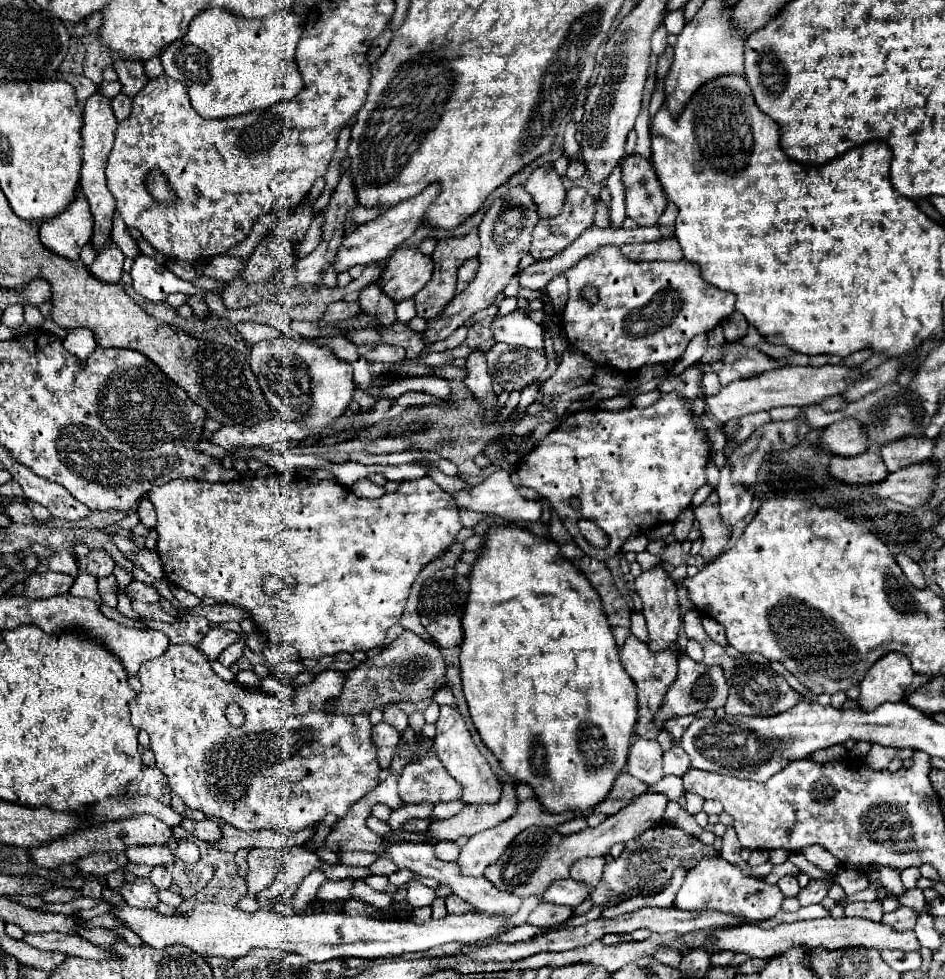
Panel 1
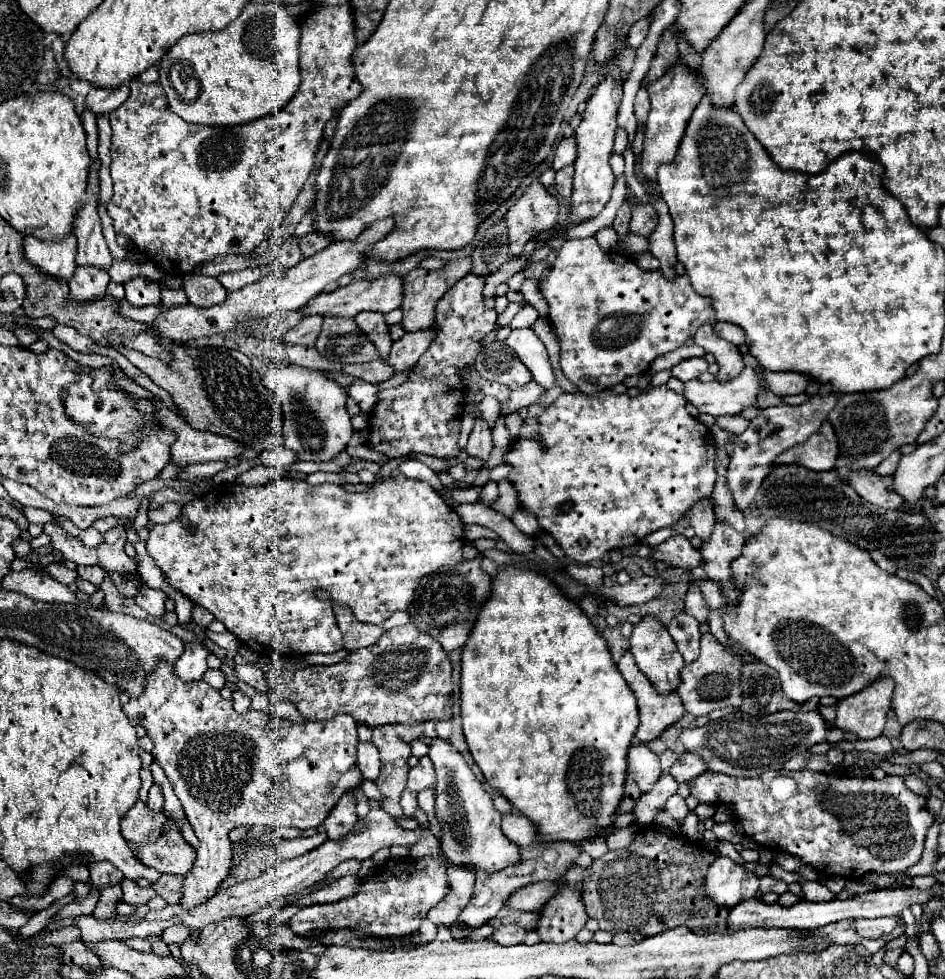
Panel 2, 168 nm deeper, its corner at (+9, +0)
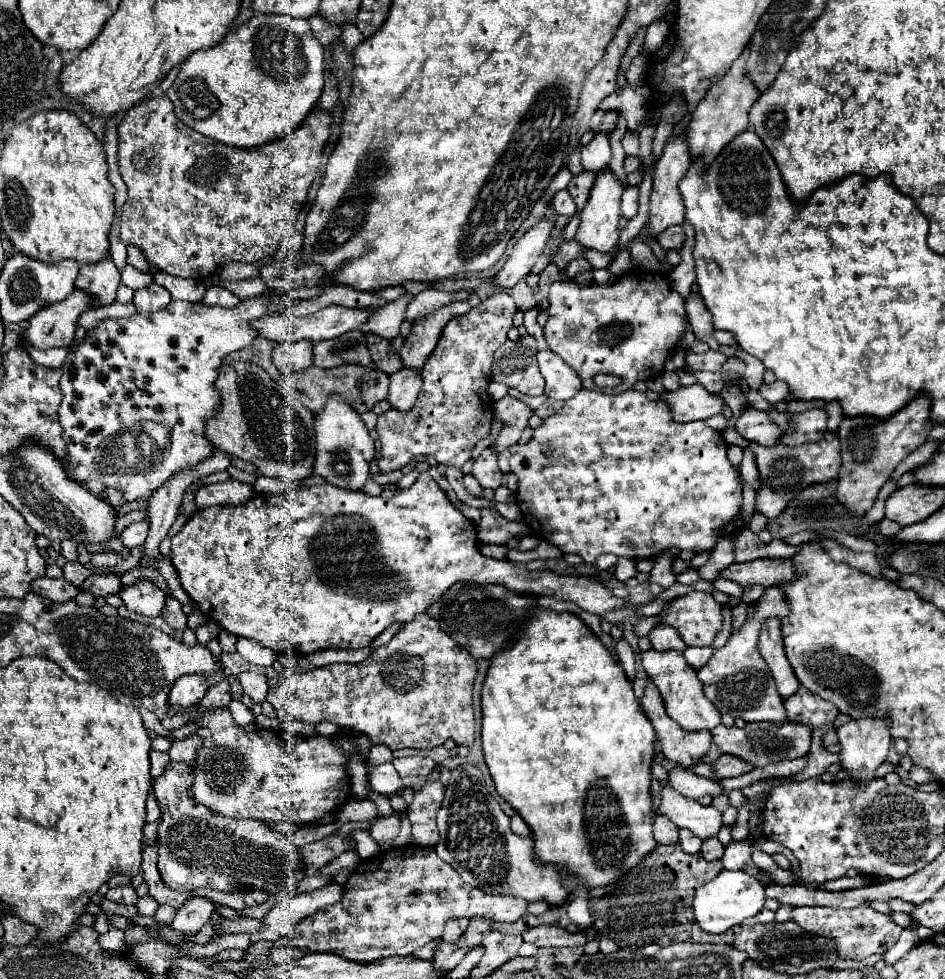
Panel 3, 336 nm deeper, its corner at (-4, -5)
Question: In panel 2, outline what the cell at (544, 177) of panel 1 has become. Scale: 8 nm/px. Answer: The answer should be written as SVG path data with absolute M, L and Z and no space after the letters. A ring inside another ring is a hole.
M534 183L506 213L508 225L508 255L520 257L524 245L536 235L548 231L558 217L558 199L540 183Z

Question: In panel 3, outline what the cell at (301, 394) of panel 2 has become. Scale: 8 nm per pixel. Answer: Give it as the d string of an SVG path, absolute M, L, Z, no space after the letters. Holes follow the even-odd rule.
M329 396L325 408L321 408L321 412L315 412L313 428L315 428L315 444L317 444L313 474L323 476L333 486L361 490L369 476L369 462L375 458L375 444L361 416L357 416L357 412L353 412L353 408L345 404L345 400L337 400L337 396Z

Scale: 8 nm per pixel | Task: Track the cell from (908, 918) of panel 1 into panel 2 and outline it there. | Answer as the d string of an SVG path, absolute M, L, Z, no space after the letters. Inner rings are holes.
M878 917L878 919L856 919L858 935L866 939L878 939L890 933L898 925L896 917Z

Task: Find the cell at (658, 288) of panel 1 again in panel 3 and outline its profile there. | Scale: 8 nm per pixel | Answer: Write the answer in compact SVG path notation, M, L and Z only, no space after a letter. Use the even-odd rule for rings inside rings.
M623 274L613 284L579 284L575 280L557 280L549 286L551 314L547 320L545 338L553 352L557 352L579 376L581 384L587 390L599 390L593 384L593 376L597 374L611 374L621 378L621 384L613 388L613 394L619 394L623 390L633 388L637 382L647 382L651 376L657 376L663 372L663 364L669 356L669 352L675 348L675 344L683 338L689 318L683 306L683 298L679 292L671 288L667 278L661 274L643 274L641 278L635 274Z

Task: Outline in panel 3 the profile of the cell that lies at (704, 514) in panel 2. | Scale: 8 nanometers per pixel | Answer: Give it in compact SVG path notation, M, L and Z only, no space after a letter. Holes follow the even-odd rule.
M723 538L723 542L717 542L717 546L713 548L711 552L711 558L701 566L699 574L703 580L717 580L719 578L719 570L723 570L725 566L729 566L733 560L735 560L735 554L733 554L733 540L731 538Z

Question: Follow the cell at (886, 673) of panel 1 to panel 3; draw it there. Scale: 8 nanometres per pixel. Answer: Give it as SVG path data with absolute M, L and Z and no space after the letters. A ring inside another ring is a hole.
M865 718L865 720L849 720L847 724L837 728L839 742L841 742L841 766L849 770L849 778L867 782L873 780L873 772L887 760L887 752L891 746L891 732L889 732L889 718Z

